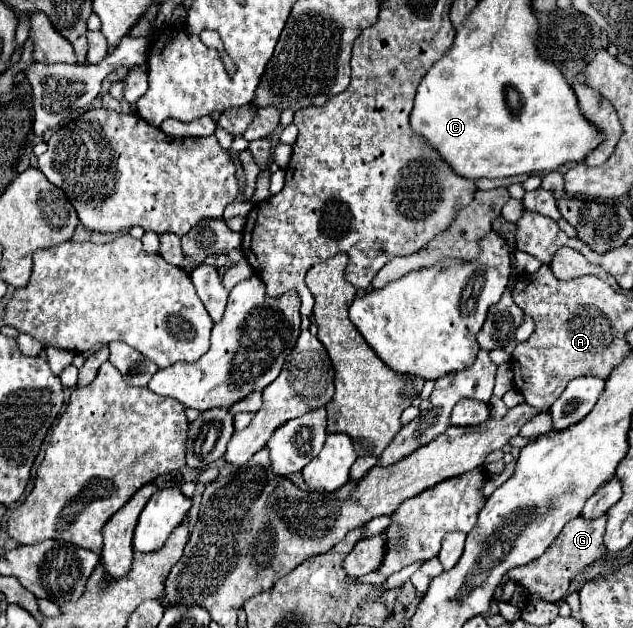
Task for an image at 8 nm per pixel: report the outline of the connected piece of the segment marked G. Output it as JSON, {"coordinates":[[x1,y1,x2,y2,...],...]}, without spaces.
{"coordinates":[[601,514,601,518,597,518,597,520,589,520,583,516,571,520,569,524,565,524,565,528,561,530,561,534,555,538,555,542,551,544,551,548,545,554,531,560,529,564,523,564,523,566,509,570,507,576,515,584,521,584,527,596,539,596,545,602,563,600,567,596,569,580,577,572,577,568,589,566,591,562,605,556,605,550,603,550,605,524,607,524,607,514]]}

